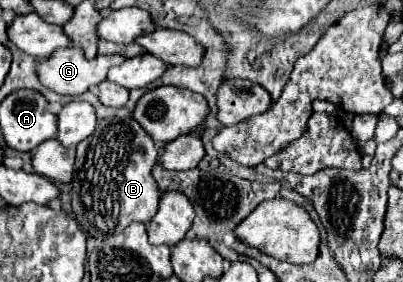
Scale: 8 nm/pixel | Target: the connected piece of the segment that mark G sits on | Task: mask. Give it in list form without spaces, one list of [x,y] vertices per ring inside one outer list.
[[[66,47],[56,49],[38,67],[38,77],[42,85],[60,95],[80,95],[90,87],[96,87],[106,79],[112,67],[110,55],[98,55],[88,61],[82,49]]]

